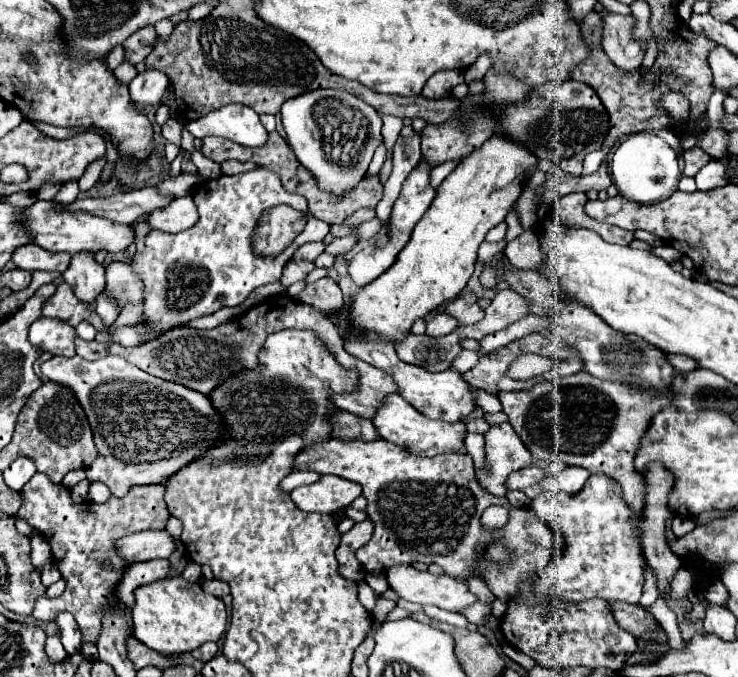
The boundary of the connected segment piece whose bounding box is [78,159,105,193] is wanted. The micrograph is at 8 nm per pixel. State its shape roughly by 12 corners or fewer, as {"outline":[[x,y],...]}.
{"outline":[[105,159],[89,165],[78,181],[81,193],[97,183]]}

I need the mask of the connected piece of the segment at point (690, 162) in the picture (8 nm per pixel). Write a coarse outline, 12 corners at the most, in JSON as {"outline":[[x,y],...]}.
{"outline":[[697,146],[684,151],[683,175],[695,177],[711,159]]}

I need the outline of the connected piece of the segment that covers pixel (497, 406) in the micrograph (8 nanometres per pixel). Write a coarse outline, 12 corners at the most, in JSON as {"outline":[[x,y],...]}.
{"outline":[[473,389],[477,393],[483,413],[499,413],[501,403],[491,393]]}

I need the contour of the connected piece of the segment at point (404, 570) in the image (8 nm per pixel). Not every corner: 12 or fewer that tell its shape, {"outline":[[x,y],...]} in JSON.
{"outline":[[393,565],[385,579],[401,599],[461,611],[477,601],[465,581]]}

